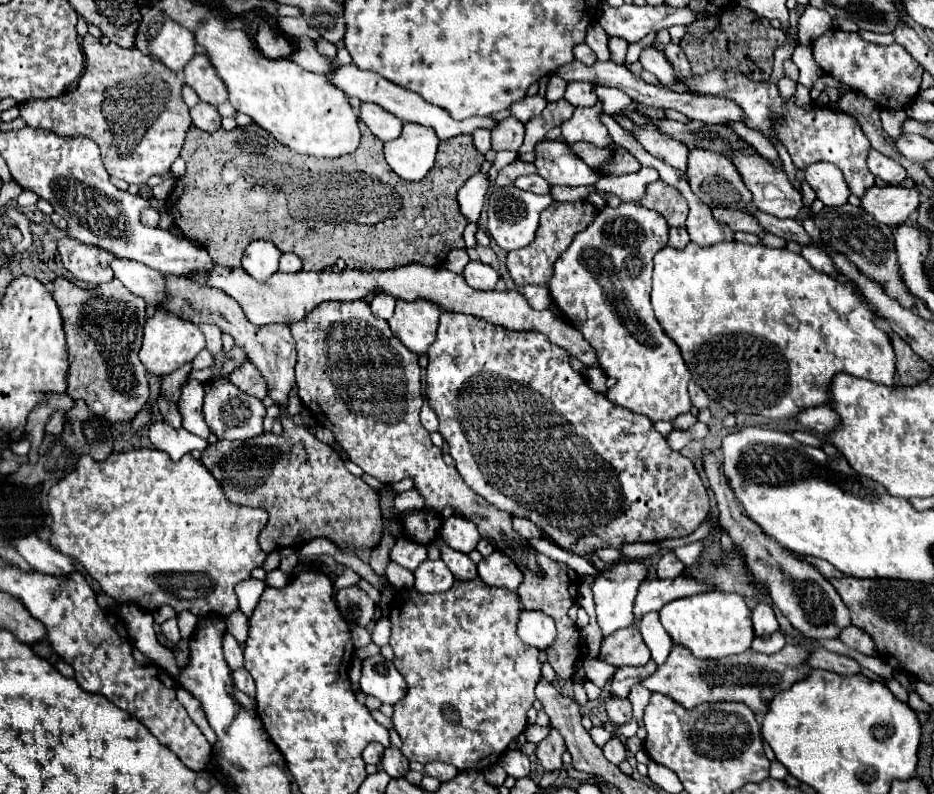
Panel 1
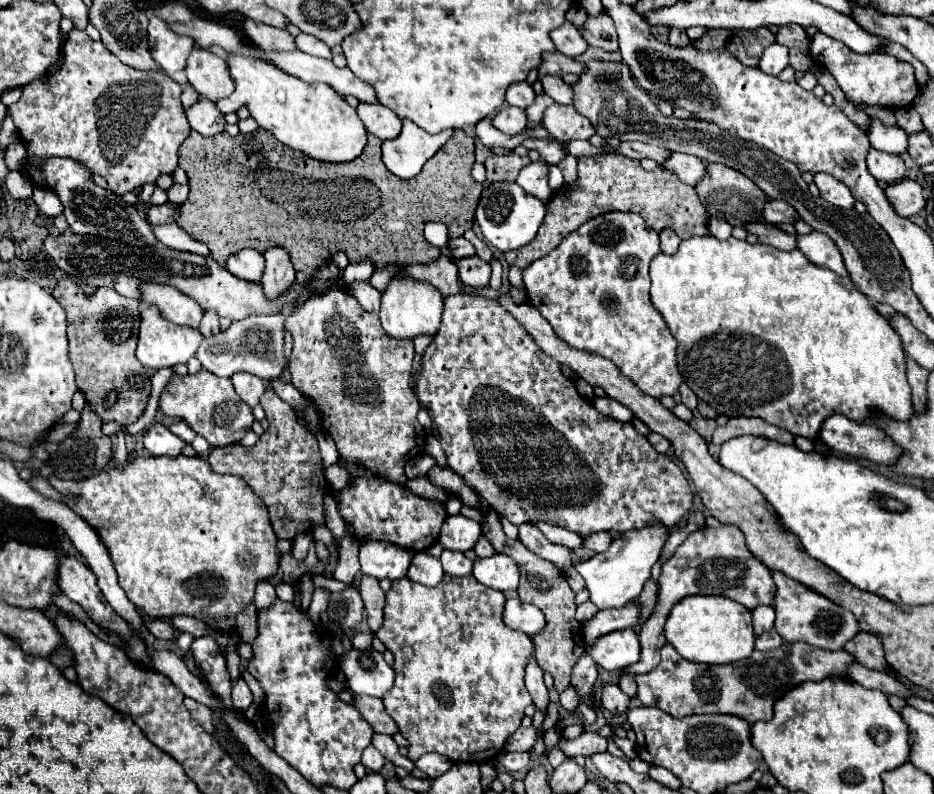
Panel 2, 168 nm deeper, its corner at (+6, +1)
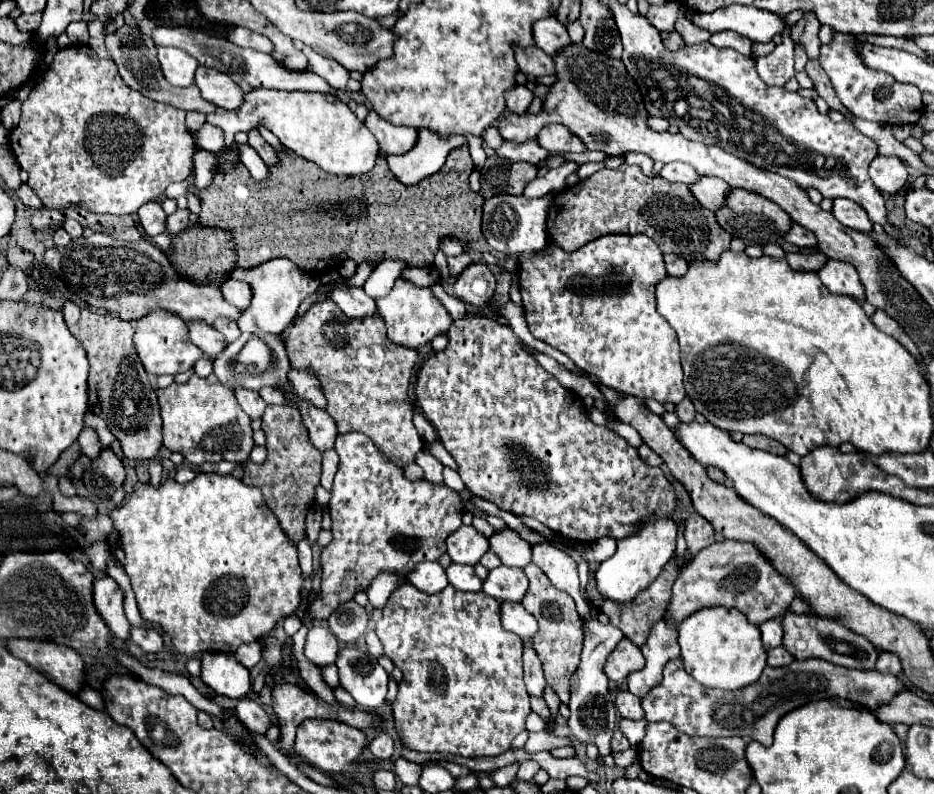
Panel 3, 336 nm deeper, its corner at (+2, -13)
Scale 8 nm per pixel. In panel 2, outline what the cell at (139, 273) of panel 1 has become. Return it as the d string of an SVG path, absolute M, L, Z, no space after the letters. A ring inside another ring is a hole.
M144 283L140 287L142 291L142 301L156 305L162 315L176 323L176 325L186 325L198 329L204 311L196 301L186 297L184 293L172 289L172 285L156 285L156 283Z

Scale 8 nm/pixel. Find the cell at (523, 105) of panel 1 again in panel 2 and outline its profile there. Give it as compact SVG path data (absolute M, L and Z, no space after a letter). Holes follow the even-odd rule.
M520 81L520 83L512 83L506 89L506 101L510 105L516 105L520 109L526 109L528 105L532 105L536 99L536 93L532 89L532 85L528 81Z

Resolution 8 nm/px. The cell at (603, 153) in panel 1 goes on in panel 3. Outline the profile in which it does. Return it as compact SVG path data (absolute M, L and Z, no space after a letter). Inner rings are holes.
M530 139L528 143L504 141L496 153L498 153L498 157L504 157L508 161L526 161L532 165L536 165L548 157L548 151L544 151L544 147L540 147L540 143L536 139Z

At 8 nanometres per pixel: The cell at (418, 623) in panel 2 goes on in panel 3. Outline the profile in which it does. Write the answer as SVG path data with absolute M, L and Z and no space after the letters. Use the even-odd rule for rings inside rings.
M408 583L390 595L384 615L376 623L376 633L384 645L384 653L404 673L396 701L392 703L392 715L396 733L406 747L422 753L472 759L496 757L510 749L518 733L526 731L530 697L522 681L522 639L500 625L500 603L496 599L482 591L464 593L452 585L436 595L428 595Z

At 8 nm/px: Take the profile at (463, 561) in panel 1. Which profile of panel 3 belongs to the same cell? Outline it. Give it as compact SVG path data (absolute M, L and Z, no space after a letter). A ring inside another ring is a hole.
M452 563L448 569L446 569L446 575L448 575L448 581L450 585L454 585L456 589L460 591L480 591L480 579L474 575L474 569L470 565L456 565Z

